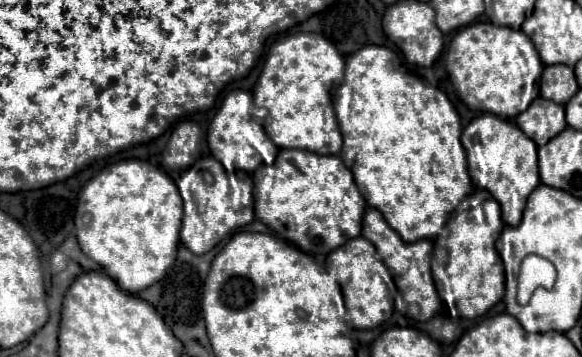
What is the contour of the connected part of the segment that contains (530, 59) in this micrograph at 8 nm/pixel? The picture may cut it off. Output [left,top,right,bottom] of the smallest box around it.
[445,23,543,119]

